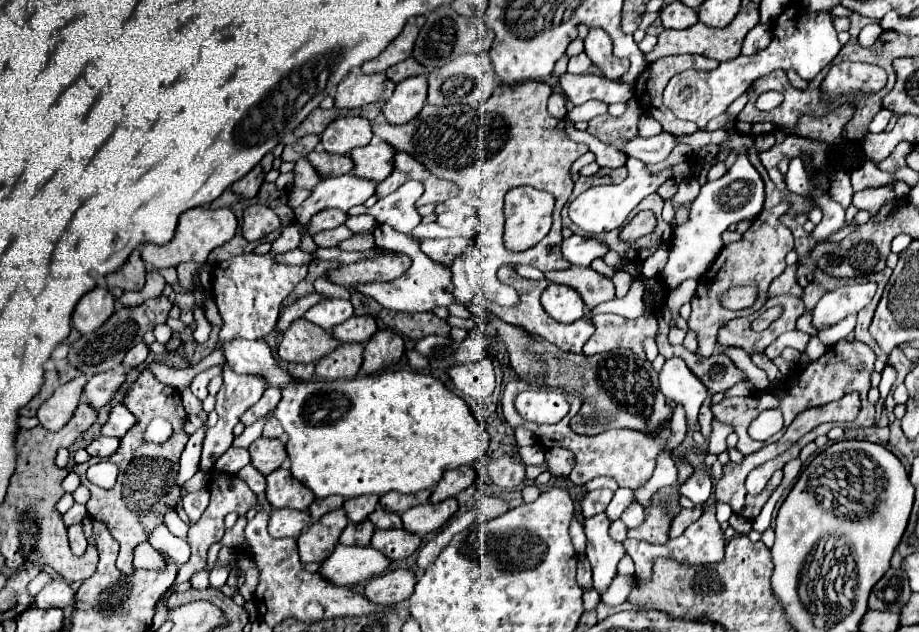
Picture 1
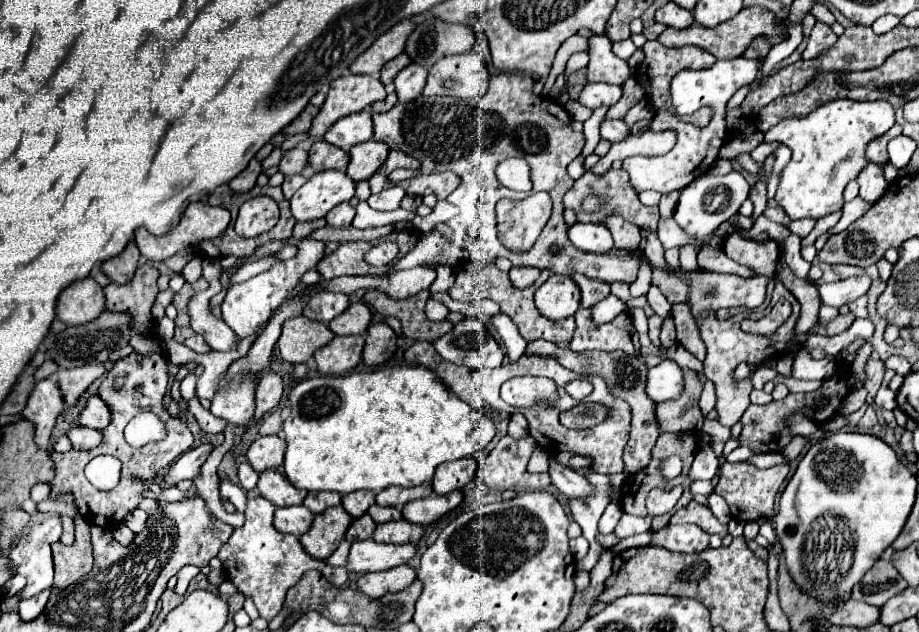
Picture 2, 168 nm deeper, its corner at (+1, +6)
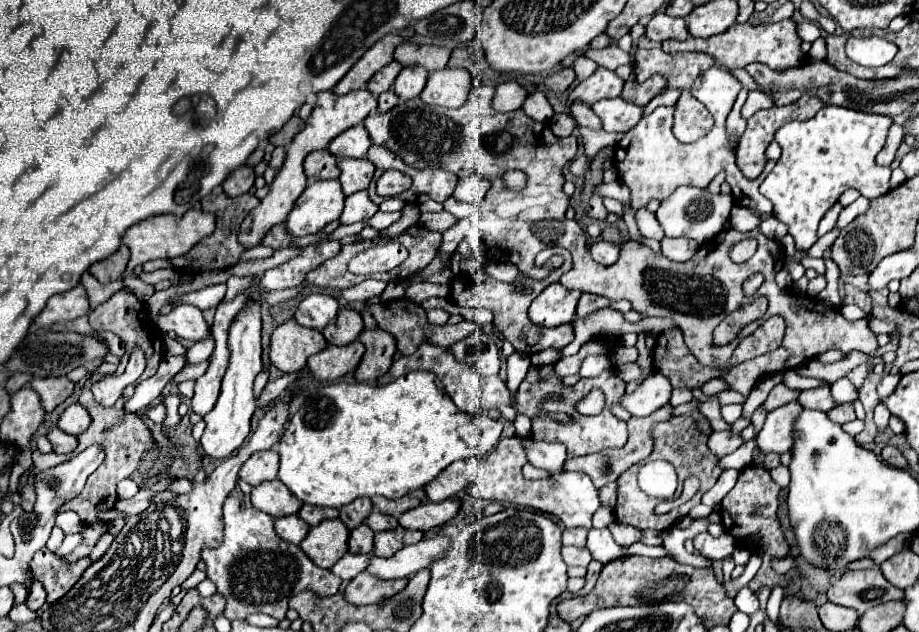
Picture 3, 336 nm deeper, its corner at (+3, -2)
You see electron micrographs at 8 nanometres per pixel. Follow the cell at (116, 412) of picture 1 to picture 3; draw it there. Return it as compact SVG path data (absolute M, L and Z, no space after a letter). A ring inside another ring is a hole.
M72 404L60 414L58 428L64 430L66 434L78 436L78 434L84 432L84 428L88 428L88 422L90 422L90 414L84 410L84 406Z

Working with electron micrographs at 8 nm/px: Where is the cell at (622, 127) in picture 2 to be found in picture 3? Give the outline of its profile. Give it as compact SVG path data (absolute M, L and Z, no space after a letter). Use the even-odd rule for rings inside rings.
M572 102L570 106L570 114L574 116L576 124L578 126L588 126L588 128L594 128L594 130L600 130L600 118L592 112L592 108L584 102Z

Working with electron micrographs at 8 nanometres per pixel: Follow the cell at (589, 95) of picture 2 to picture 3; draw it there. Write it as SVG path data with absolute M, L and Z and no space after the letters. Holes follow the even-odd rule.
M610 98L610 100L598 100L592 104L592 110L602 120L602 128L606 132L628 132L632 130L640 118L644 108L624 102L622 98Z

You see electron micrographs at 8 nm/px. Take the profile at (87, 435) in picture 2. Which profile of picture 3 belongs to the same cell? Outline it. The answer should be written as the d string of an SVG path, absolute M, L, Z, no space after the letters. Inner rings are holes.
M50 428L50 432L46 434L48 442L52 444L52 450L56 454L66 454L66 452L72 452L78 444L78 438L76 436L70 436L70 434L64 434L62 430L58 428Z

